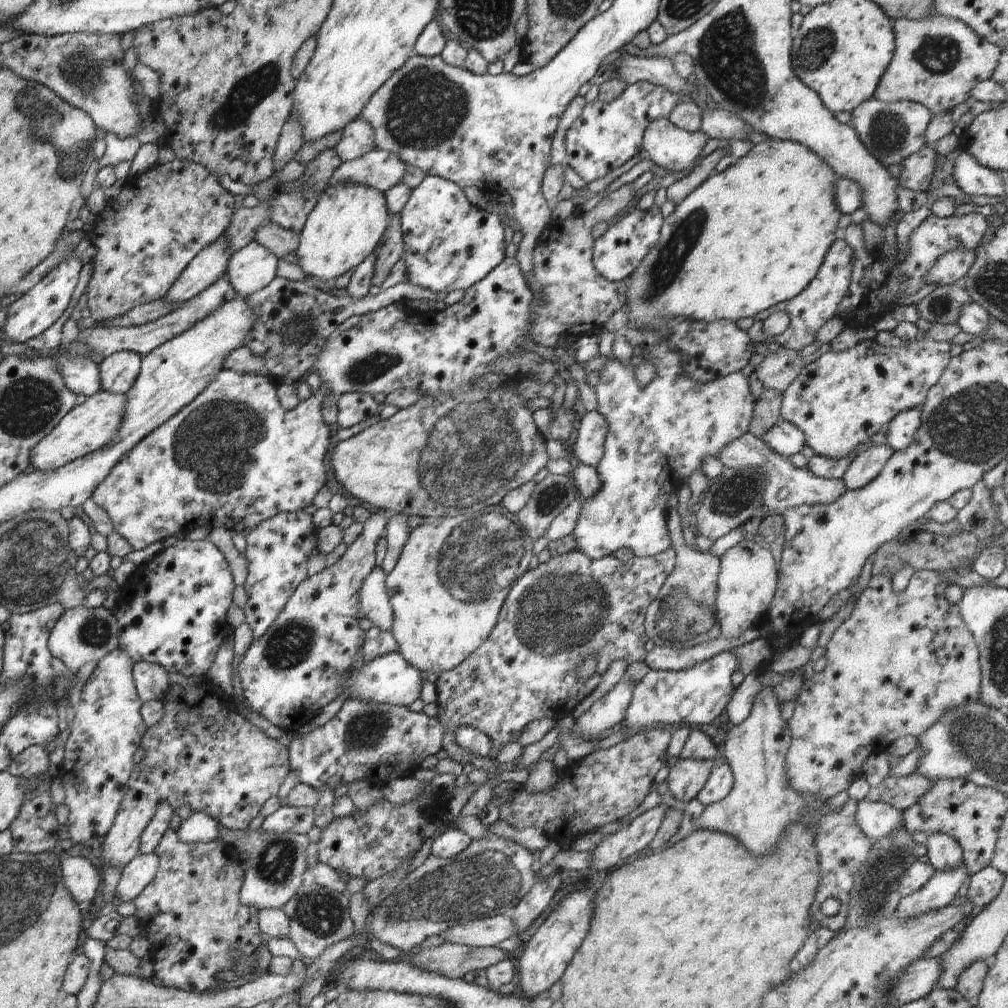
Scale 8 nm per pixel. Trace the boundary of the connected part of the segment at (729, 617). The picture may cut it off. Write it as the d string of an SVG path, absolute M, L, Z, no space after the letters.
M753 538L729 548L719 558L717 578L717 597L715 600L716 618L720 625L721 636L725 639L741 637L748 628L754 627L762 614L766 614L777 587L776 564L768 548L758 546Z

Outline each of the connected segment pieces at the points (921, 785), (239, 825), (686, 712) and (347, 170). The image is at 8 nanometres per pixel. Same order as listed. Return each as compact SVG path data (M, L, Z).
M918 773L901 777L888 775L878 786L870 787L866 800L882 801L904 812L923 797L930 787L930 780Z
M208 675L200 676L200 680L197 685L188 684L187 686L170 685L163 694L161 703L163 704L164 716L157 725L153 727L147 727L145 733L142 735L140 746L144 750L144 756L139 758L140 760L134 765L131 775L128 777L127 791L125 797L122 799L121 805L118 807L114 822L106 833L106 836L102 840L103 850L100 851L100 860L102 865L114 865L117 867L126 868L132 860L140 854L139 842L143 830L148 826L148 823L152 820L152 817L157 813L158 805L162 802L168 803L174 810L177 810L180 806L190 806L192 812L203 812L208 816L211 816L214 820L217 820L222 827L232 829L235 831L244 831L250 824L253 818L256 818L260 814L262 805L272 797L276 797L278 789L288 772L291 771L289 767L289 747L287 743L281 743L274 738L268 737L260 727L253 725L243 715L237 712L237 702L232 696L227 695L222 689L212 683Z
M732 651L718 653L710 660L698 663L685 671L655 671L649 669L649 673L639 683L635 684L631 694L631 701L626 709L625 722L622 726L649 729L652 724L712 724L720 722L724 718L726 705L730 702L734 687L730 677L739 668L739 660Z
M370 152L356 161L342 161L329 180L329 186L358 183L385 193L401 182L405 162L391 152Z

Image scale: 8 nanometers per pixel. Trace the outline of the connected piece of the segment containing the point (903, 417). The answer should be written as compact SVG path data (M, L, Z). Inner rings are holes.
M908 409L899 412L888 424L887 444L894 451L908 448L913 442L915 430L920 426L920 411Z

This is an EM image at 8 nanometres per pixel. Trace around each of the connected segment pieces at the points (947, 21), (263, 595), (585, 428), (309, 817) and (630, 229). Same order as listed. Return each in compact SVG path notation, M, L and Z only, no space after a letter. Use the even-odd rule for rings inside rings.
M936 14L924 19L901 18L893 21L895 49L891 63L881 76L874 97L880 102L914 101L923 104L932 114L952 110L971 97L970 91L979 82L992 79L998 66L1001 49L974 32L965 22L946 15Z
M294 511L274 515L247 534L245 555L249 567L243 587L248 598L243 611L254 640L270 628L298 585L308 577L307 562L315 548L318 550L318 531L311 515L306 511Z
M597 410L588 411L576 430L572 460L596 469L604 454L607 434L607 420Z
M286 804L274 814L267 816L261 829L269 833L298 833L306 835L314 826L314 810L312 807L290 807Z
M653 205L647 211L640 211L637 206L632 210L626 211L628 216L622 217L618 223L611 226L600 238L595 239L593 244L593 265L597 273L607 278L609 281L624 281L638 268L642 259L650 252L653 246L657 245L660 238L660 229L662 228L663 217L660 208Z

